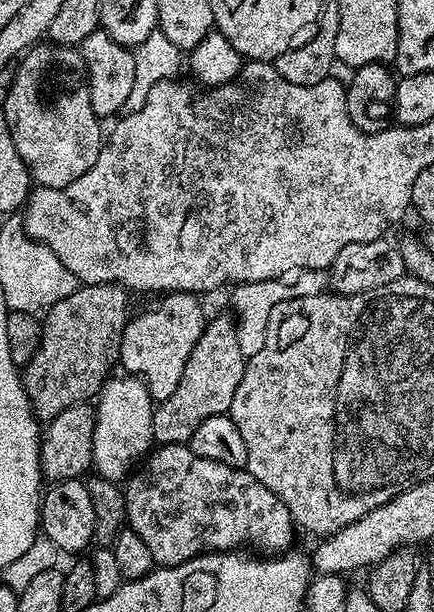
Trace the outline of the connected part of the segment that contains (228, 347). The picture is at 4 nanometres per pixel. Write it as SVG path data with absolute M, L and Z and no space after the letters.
M224 315L218 316L217 319L209 318L205 322L202 337L198 337L196 348L186 361L186 369L182 369L182 381L178 381L178 389L174 389L171 397L155 408L153 437L157 444L187 444L194 429L198 429L198 425L202 425L206 417L228 412L234 389L238 389L238 381L242 381L246 362L236 328L237 324L233 320L231 323Z

